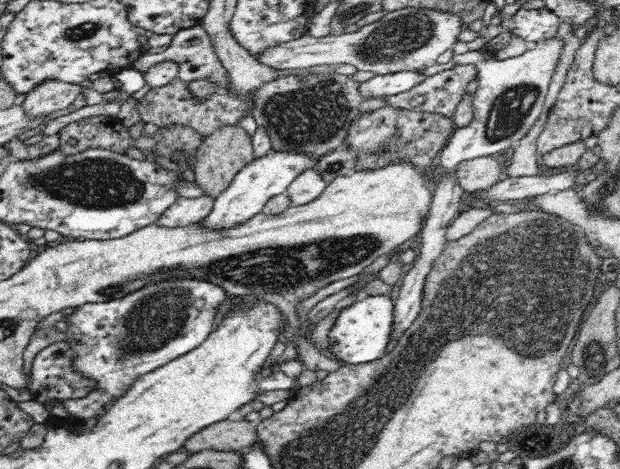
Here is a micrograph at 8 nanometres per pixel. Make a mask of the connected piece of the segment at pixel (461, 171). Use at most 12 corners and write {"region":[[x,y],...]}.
{"region":[[492,155],[461,162],[456,181],[466,194],[491,189],[505,177]]}

